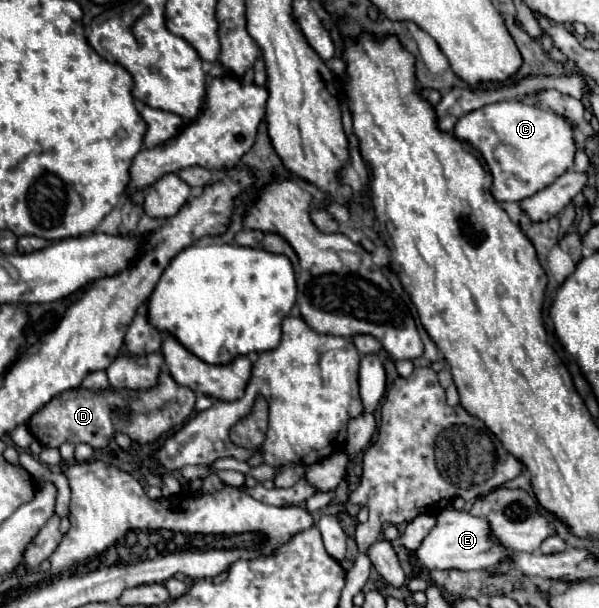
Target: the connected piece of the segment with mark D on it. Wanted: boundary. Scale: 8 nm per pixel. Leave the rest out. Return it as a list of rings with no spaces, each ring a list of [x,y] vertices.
[[[163,372],[159,376],[159,384],[149,390],[131,392],[131,390],[87,390],[87,388],[75,388],[67,390],[59,396],[55,396],[45,408],[37,410],[27,426],[33,432],[33,436],[49,448],[59,448],[63,442],[79,444],[85,442],[93,448],[105,448],[109,440],[117,434],[129,434],[131,440],[147,444],[159,438],[161,434],[169,432],[173,426],[183,424],[195,406],[195,392],[179,386],[171,374]]]

